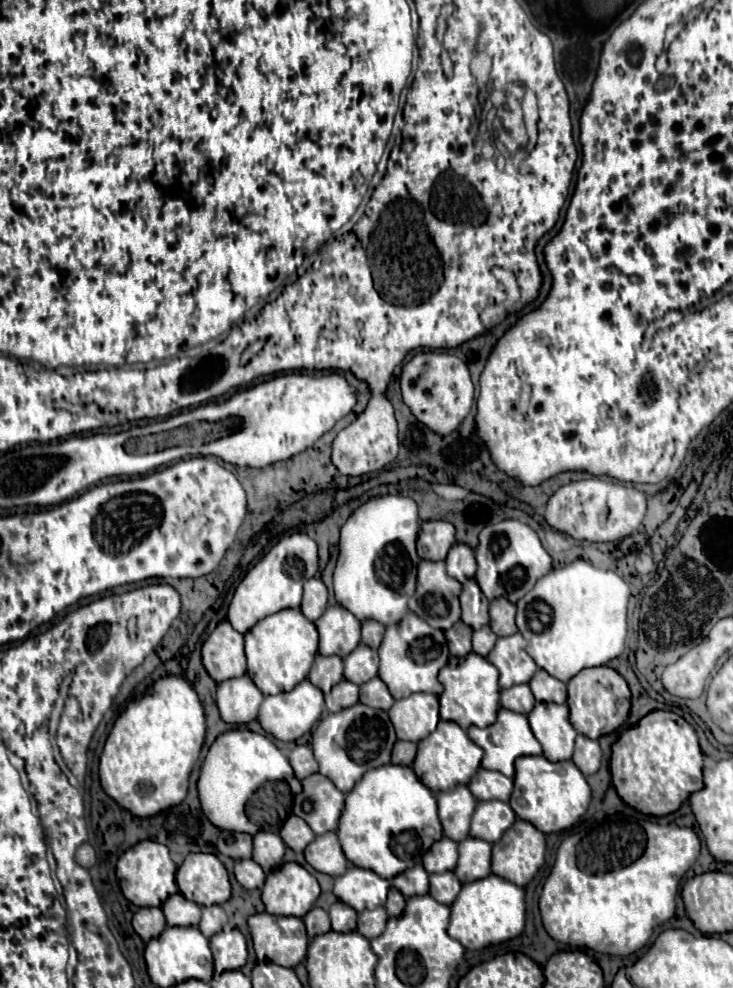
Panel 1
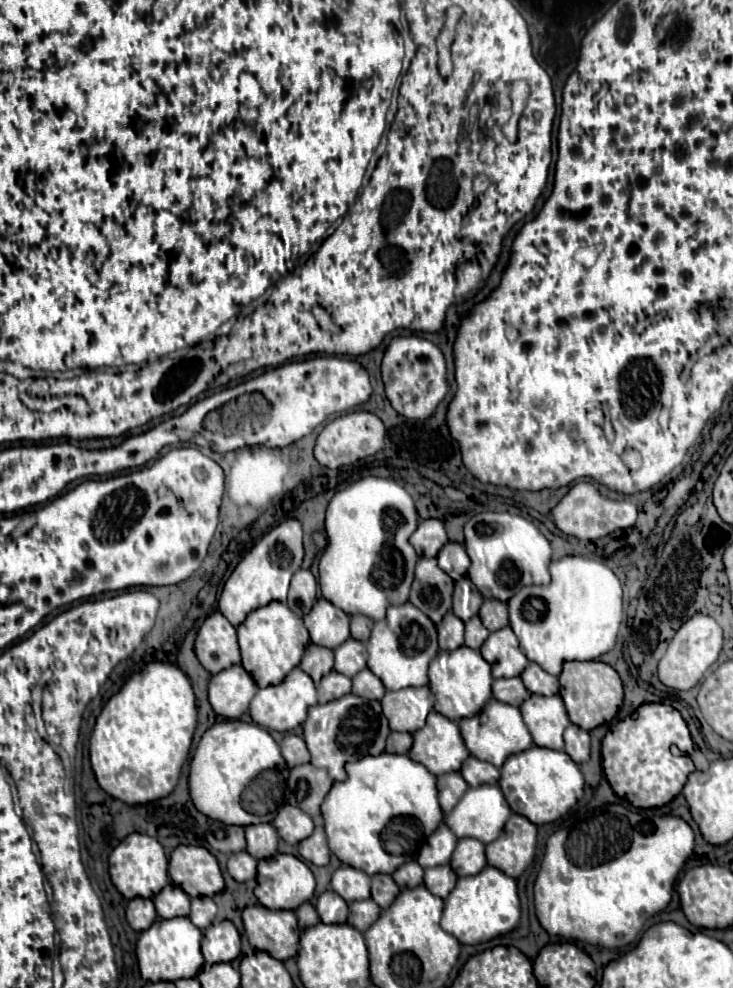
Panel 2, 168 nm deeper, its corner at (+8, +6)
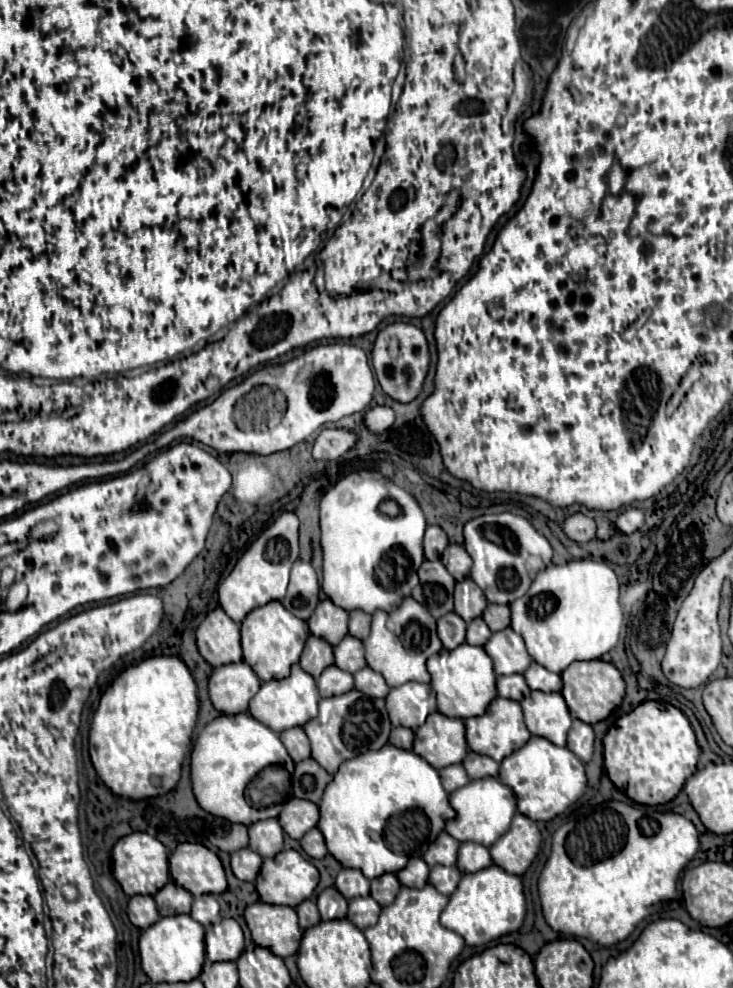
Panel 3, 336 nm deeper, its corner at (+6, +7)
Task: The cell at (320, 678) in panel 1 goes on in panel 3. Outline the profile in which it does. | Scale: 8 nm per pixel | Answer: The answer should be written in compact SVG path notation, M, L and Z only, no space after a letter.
M312 634L306 640L302 658L300 658L300 666L314 676L314 680L322 674L324 668L334 664L334 654L332 654L332 646L324 640L324 638L314 638Z

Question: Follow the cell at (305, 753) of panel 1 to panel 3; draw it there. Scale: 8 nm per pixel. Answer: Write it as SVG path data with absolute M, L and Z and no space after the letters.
M300 726L280 732L280 738L282 738L282 744L286 746L288 754L294 758L294 762L310 758L310 742Z

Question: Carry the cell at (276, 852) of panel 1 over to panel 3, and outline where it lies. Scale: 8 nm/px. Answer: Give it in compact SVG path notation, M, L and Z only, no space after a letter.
M276 818L266 822L256 822L250 826L250 848L260 854L262 858L272 858L282 850L284 844L284 830Z

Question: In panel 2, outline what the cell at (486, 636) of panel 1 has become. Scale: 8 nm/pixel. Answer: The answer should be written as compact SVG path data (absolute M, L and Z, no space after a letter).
M472 617L466 623L466 641L464 641L464 645L478 651L482 647L482 643L486 641L488 635L490 635L490 631L482 625L482 621L478 617Z

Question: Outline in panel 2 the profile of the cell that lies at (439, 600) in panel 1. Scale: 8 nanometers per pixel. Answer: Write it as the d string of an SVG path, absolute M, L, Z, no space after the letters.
M420 557L416 565L416 579L410 591L410 603L424 611L434 623L452 609L454 581L440 571L436 559Z

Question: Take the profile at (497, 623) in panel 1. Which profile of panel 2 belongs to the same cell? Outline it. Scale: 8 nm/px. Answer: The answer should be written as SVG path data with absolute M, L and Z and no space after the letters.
M484 599L480 607L480 619L488 631L498 631L508 625L508 609L504 601Z

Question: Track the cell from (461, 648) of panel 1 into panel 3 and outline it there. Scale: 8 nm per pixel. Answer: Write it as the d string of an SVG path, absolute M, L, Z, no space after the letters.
M456 612L444 614L438 620L438 638L442 640L442 646L448 650L460 646L466 640L466 622Z

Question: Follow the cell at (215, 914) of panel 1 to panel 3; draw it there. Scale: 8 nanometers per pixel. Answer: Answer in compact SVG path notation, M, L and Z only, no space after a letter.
M206 894L206 896L194 898L190 916L196 922L200 922L200 924L210 924L210 922L220 920L220 914L216 912L216 900L214 900L214 896L212 894Z

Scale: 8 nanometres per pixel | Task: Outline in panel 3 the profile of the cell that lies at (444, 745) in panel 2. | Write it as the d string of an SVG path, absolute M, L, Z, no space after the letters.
M440 712L430 714L424 726L416 730L412 750L430 762L436 770L450 764L460 764L468 754L464 720L448 718Z

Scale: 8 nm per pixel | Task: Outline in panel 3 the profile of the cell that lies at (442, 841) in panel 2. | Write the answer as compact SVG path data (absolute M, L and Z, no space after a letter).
M442 832L438 838L430 844L428 852L424 854L426 864L442 864L442 866L454 866L456 864L456 852L458 852L460 842L456 838L450 838L450 834Z

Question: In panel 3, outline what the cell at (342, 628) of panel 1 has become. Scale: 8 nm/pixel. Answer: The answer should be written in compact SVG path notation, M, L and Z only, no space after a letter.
M330 598L322 600L308 620L310 632L336 646L348 634L348 612L336 606Z

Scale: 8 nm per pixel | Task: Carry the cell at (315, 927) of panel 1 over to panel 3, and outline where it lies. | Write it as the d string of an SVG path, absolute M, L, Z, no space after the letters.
M306 900L306 902L298 904L296 912L298 912L298 918L300 918L302 930L306 930L310 926L316 926L320 922L320 912L318 912L318 908L316 908L316 904L312 900Z

